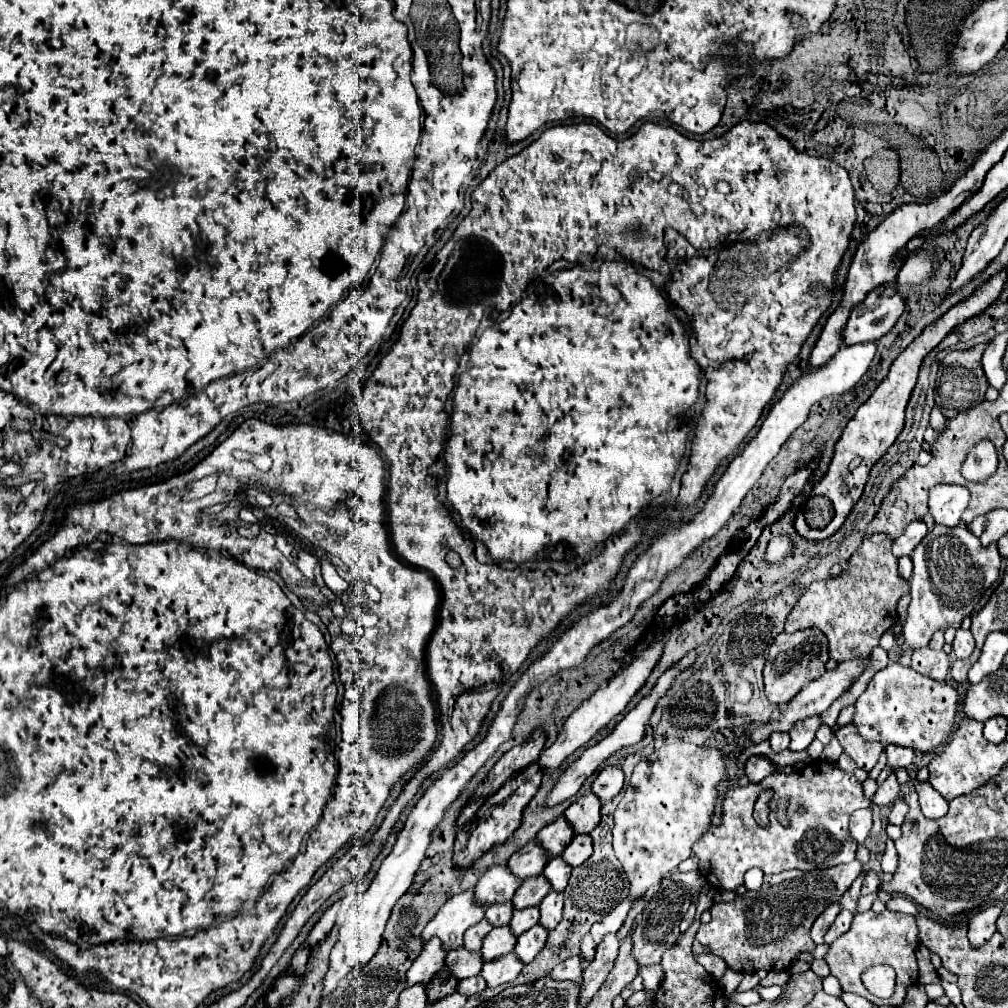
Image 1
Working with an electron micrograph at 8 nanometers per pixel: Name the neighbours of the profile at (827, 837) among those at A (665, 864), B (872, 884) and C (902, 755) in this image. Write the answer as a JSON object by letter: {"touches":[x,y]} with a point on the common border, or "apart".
{"A":{"touches":[701,837]},"B":"apart","C":"apart"}

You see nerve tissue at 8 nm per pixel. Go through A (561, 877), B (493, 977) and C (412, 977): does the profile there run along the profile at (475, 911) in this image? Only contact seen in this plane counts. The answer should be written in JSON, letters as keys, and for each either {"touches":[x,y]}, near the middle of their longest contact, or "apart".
{"A":"apart","B":"apart","C":{"touches":[439,940]}}

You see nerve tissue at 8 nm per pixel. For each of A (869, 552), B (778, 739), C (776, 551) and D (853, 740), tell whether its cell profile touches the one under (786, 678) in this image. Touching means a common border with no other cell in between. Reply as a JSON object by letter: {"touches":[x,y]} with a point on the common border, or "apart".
{"A":{"touches":[813,628]},"B":"apart","C":"apart","D":"apart"}

